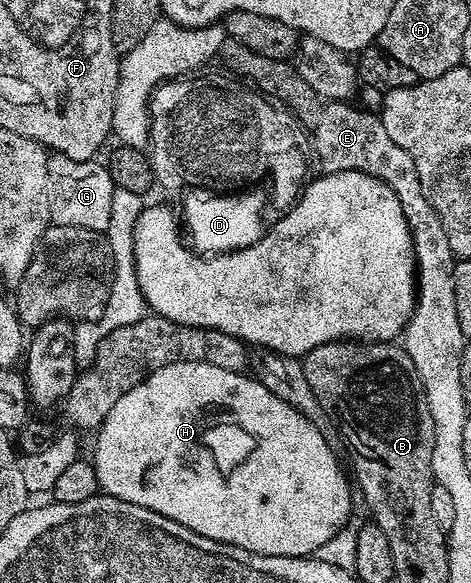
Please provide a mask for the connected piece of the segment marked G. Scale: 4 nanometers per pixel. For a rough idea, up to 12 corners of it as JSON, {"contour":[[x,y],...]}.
{"contour":[[51,155],[50,218],[105,234],[114,179],[105,163]]}

